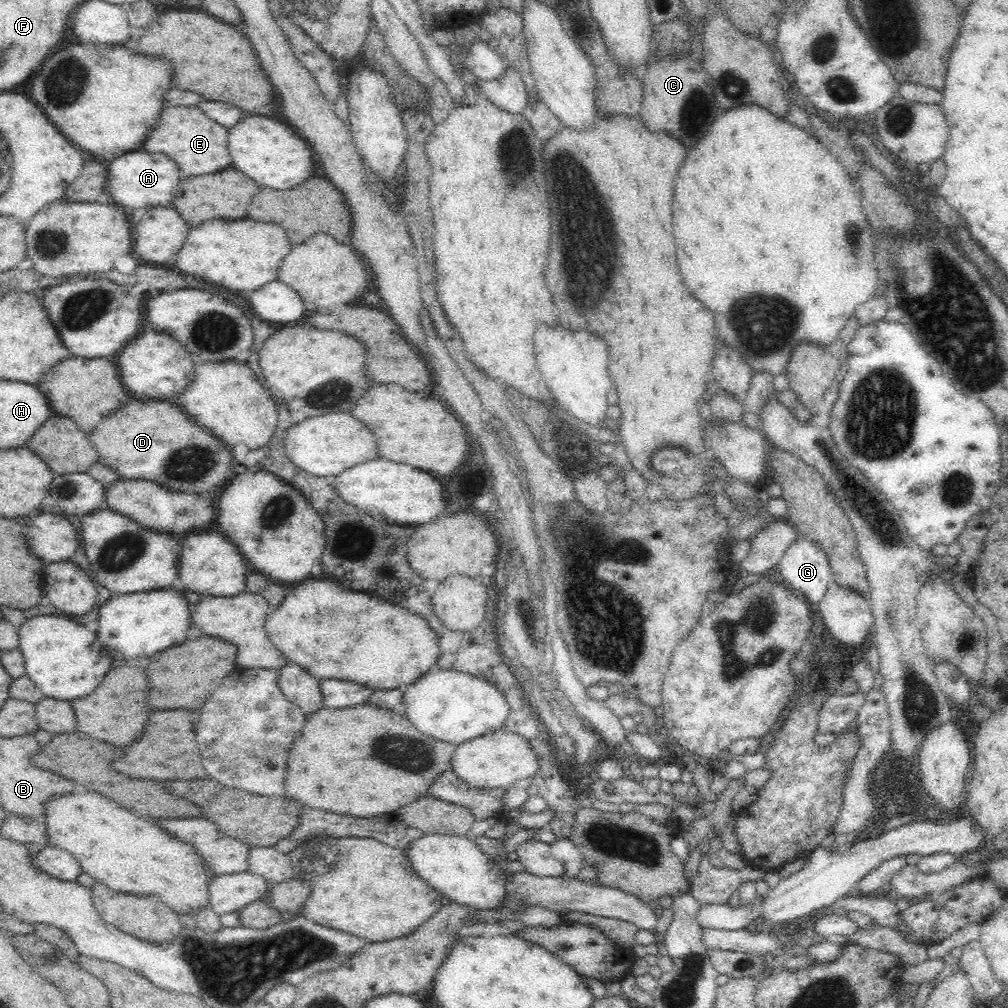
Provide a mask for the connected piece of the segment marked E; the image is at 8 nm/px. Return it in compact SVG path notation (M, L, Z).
M167 106L162 110L156 126L149 132L139 150L164 153L178 164L182 176L204 176L222 171L230 164L227 145L228 129L206 117L196 107Z

